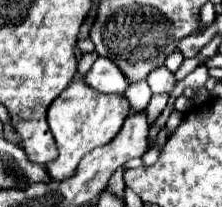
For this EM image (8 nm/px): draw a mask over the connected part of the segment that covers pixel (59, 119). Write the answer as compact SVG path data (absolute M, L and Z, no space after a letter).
M72 82L48 108L48 126L60 152L56 160L46 164L48 176L52 180L64 180L66 176L70 176L84 154L88 154L96 146L108 144L120 132L128 114L130 114L130 102L124 96L94 92L84 82Z

